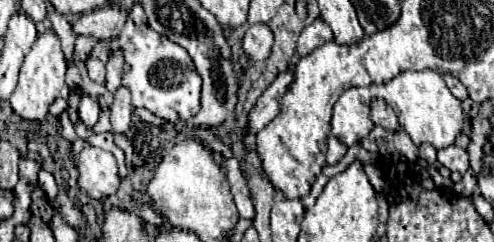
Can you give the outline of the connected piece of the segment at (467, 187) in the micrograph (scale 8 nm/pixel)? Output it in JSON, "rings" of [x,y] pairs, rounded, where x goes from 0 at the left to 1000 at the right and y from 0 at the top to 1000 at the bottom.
{"rings":[[[953,698],[937,723],[937,740],[929,756],[917,764],[917,789],[929,798],[929,806],[949,806],[949,798],[966,789],[966,740],[962,740],[962,723],[957,723]]]}

